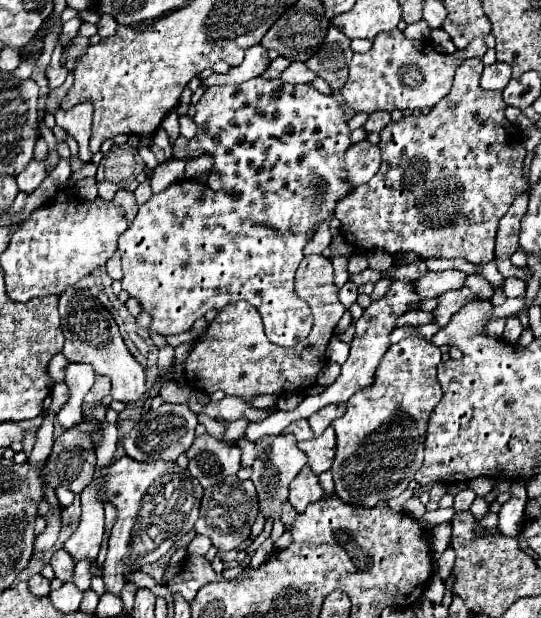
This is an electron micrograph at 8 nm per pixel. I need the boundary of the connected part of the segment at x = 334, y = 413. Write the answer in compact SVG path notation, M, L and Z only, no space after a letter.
M338 403L338 405L326 405L326 407L322 407L320 411L316 411L314 415L310 415L310 417L308 417L308 423L310 423L314 435L316 435L316 437L322 435L324 429L326 429L334 419L338 419L338 417L344 415L344 411L346 411L346 405L344 405L344 403Z

